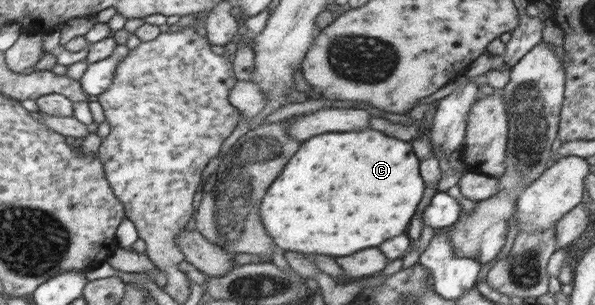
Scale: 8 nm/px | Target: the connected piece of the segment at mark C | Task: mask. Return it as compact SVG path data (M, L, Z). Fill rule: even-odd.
M362 129L356 133L328 132L301 142L298 155L285 164L286 169L279 175L278 183L275 180L270 184L262 197L262 226L274 245L284 251L342 257L364 247L376 247L384 239L403 233L422 195L418 159L406 140L386 137L382 133L372 129Z

